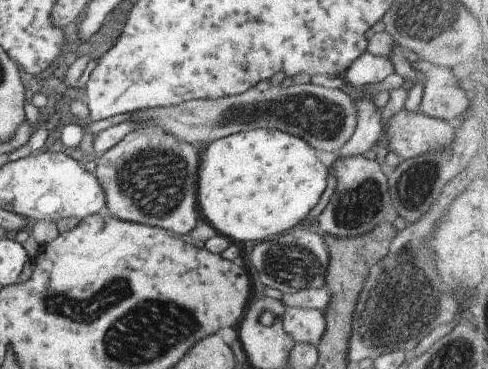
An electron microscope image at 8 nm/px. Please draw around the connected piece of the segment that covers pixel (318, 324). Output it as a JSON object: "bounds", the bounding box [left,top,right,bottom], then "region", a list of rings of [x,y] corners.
{"bounds":[281,308,325,344],"region":[[[283,308],[281,328],[294,344],[318,343],[325,328],[323,313],[310,308]]]}

